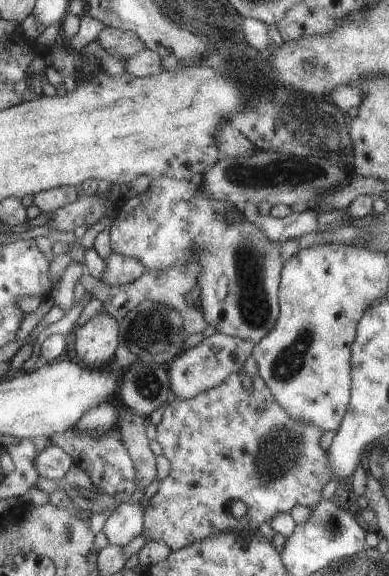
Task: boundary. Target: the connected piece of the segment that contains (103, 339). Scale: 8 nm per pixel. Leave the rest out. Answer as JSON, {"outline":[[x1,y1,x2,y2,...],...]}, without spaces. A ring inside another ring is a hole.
{"outline":[[100,311,74,328,76,360,92,369,104,368,117,350,116,336,119,336,119,326,106,311]]}

